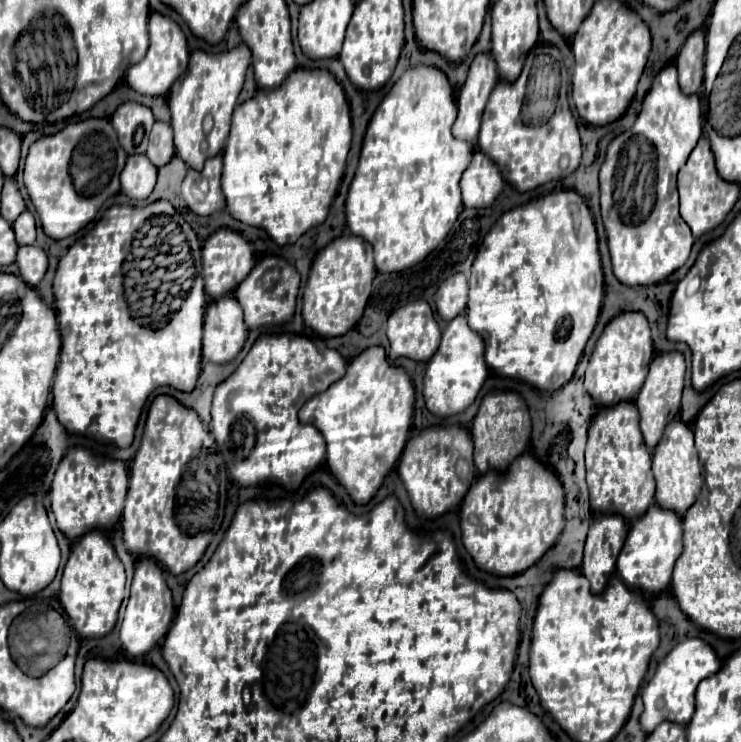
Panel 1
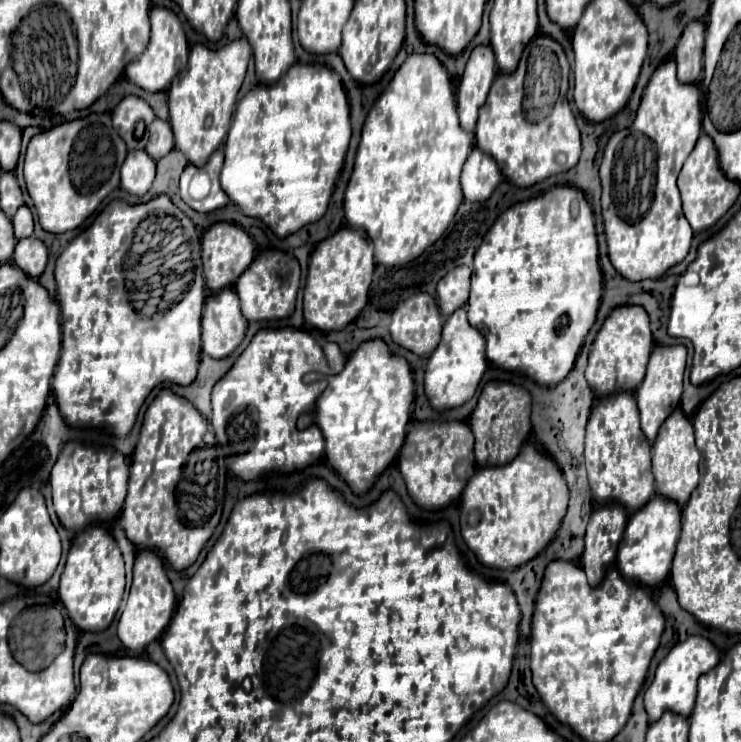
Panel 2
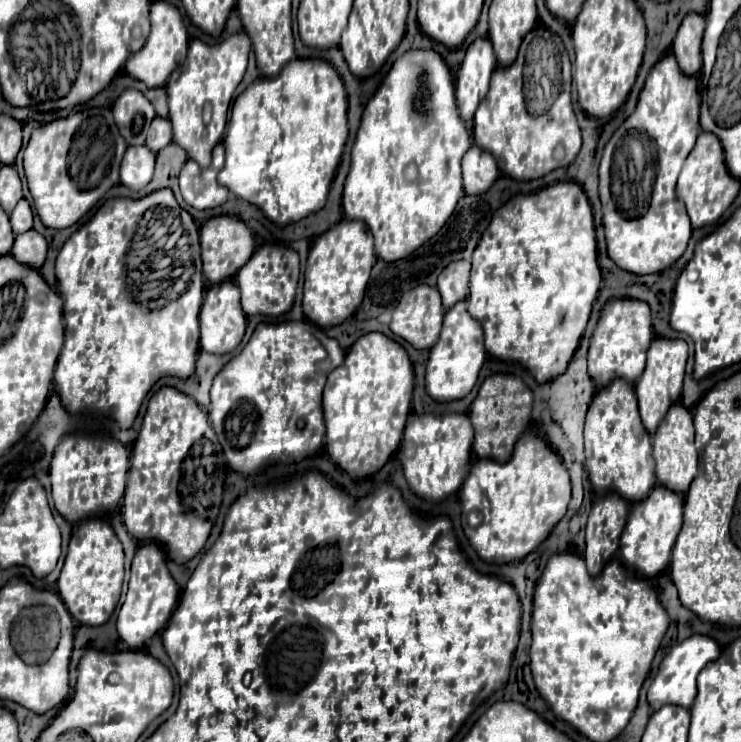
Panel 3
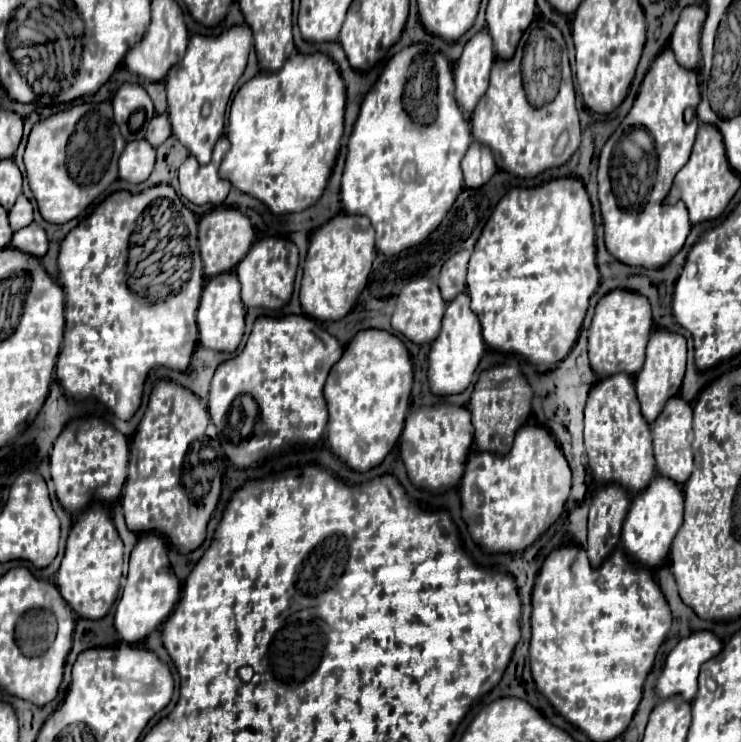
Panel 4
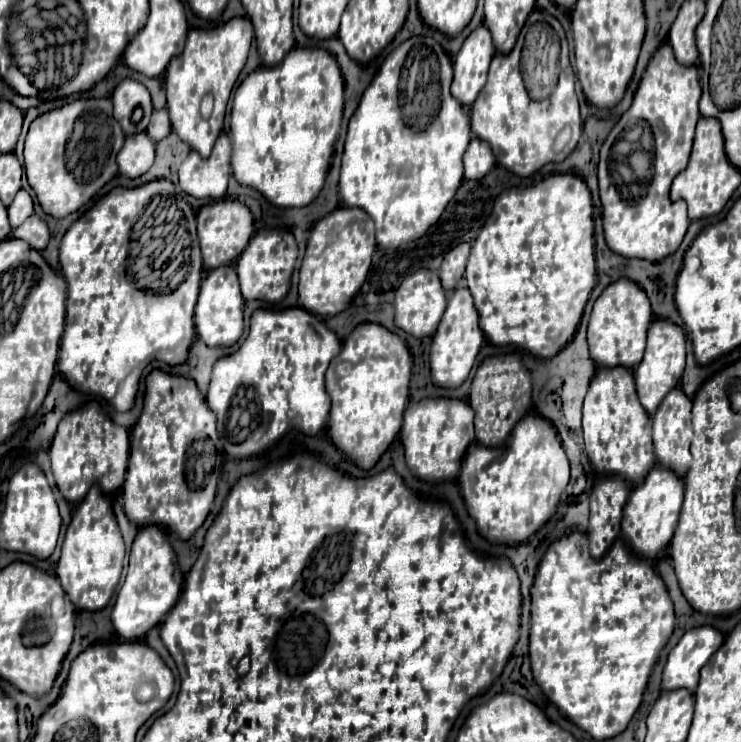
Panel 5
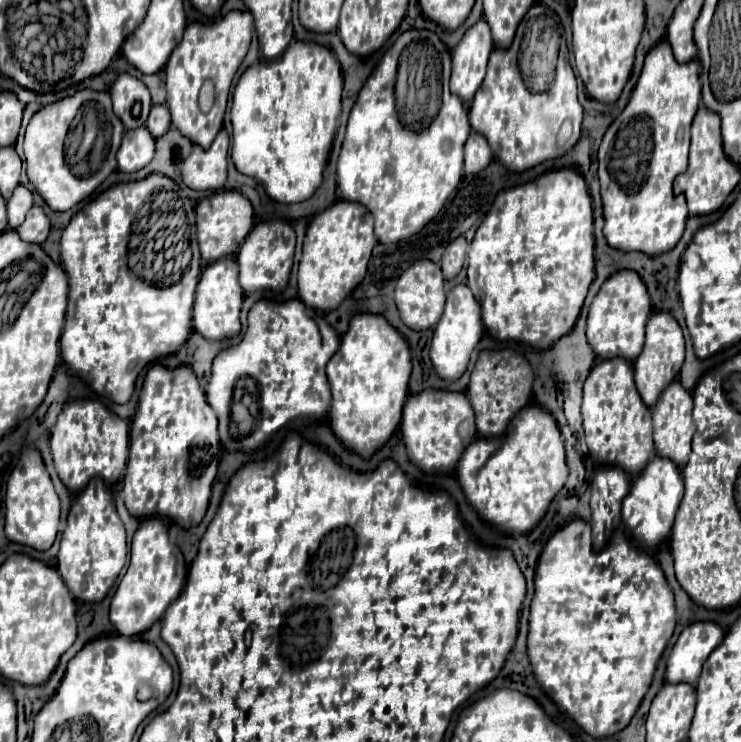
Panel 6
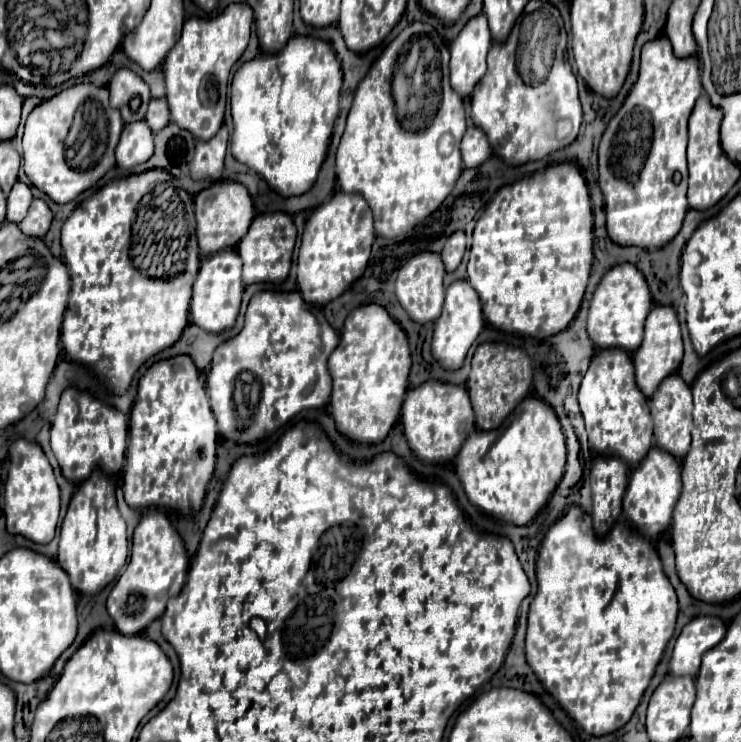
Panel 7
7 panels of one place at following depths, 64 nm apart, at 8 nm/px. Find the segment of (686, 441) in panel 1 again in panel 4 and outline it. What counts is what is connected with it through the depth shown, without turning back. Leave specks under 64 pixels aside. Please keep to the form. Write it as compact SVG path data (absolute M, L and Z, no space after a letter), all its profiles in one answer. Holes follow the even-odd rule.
M672 396L664 410L660 412L660 416L654 420L652 424L652 438L654 438L654 456L656 456L656 468L658 474L672 478L678 484L684 484L692 470L694 470L694 454L692 454L692 440L694 440L694 432L692 432L692 406L680 398L680 396Z

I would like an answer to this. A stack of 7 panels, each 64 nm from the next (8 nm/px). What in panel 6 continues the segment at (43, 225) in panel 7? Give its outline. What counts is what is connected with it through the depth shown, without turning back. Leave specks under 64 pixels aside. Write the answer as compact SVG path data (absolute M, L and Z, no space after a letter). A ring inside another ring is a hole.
M32 206L26 220L20 224L20 228L16 228L20 238L26 242L36 242L42 244L50 232L50 220L44 214L44 210L40 206Z

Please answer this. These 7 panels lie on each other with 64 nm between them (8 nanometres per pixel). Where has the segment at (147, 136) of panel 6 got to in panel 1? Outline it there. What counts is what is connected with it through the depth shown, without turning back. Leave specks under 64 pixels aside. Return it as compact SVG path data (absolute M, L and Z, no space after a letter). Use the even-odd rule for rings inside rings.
M128 156L124 172L120 174L122 192L128 198L142 200L148 198L156 184L156 166L144 156Z

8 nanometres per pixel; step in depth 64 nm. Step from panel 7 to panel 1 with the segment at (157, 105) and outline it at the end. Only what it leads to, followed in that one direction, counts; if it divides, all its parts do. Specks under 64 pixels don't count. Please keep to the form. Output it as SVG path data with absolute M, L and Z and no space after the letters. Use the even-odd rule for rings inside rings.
M154 122L154 128L150 132L150 142L146 156L154 166L164 166L174 156L174 144L172 144L172 126L166 122Z

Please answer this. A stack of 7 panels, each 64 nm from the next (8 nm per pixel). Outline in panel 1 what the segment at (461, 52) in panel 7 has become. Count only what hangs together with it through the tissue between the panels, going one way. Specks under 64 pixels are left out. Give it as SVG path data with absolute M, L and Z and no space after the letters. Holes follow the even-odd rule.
M486 52L476 54L476 58L470 64L468 78L458 94L458 120L454 124L454 134L458 138L470 142L478 140L480 116L496 82L498 72L492 56Z

